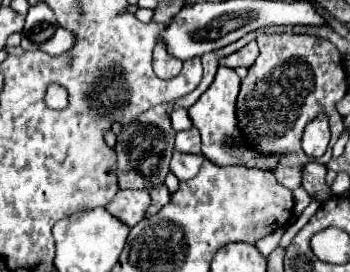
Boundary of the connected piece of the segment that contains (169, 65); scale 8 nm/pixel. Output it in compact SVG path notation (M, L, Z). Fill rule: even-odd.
M162 46L162 49L154 49L152 65L159 78L169 80L181 72L183 62L173 56L169 59L166 48Z

